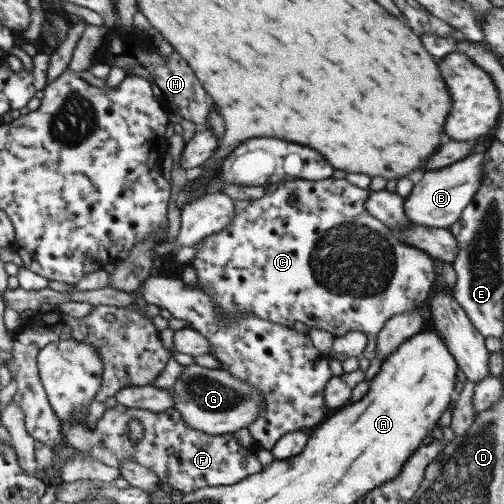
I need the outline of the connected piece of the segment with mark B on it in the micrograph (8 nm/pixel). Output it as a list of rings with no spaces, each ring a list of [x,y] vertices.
[[[483,152],[473,153],[447,166],[422,173],[419,182],[412,184],[409,196],[403,198],[405,215],[410,222],[421,226],[448,229],[459,220],[461,211],[479,189],[483,174]]]

